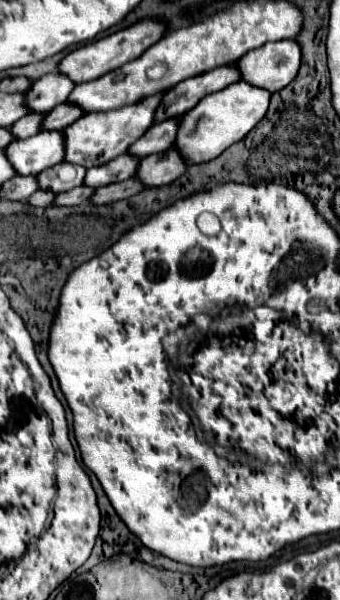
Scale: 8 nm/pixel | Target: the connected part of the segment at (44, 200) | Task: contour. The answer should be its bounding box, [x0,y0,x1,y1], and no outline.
[25,190,55,208]

